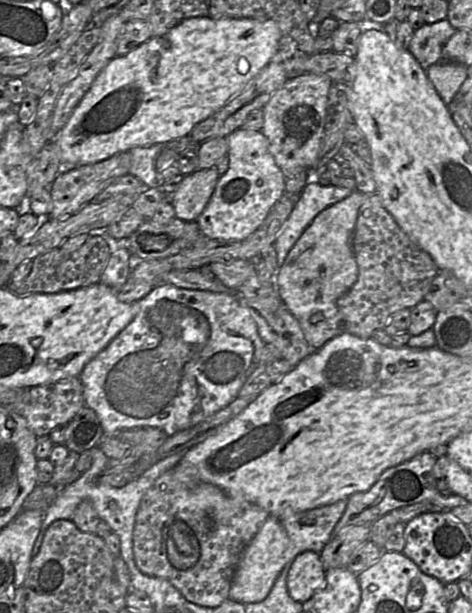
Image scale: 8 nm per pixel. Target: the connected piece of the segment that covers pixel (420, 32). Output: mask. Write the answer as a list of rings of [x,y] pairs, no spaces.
[[[447,18],[427,24],[414,31],[408,50],[425,72],[442,60],[442,48],[456,32]]]

